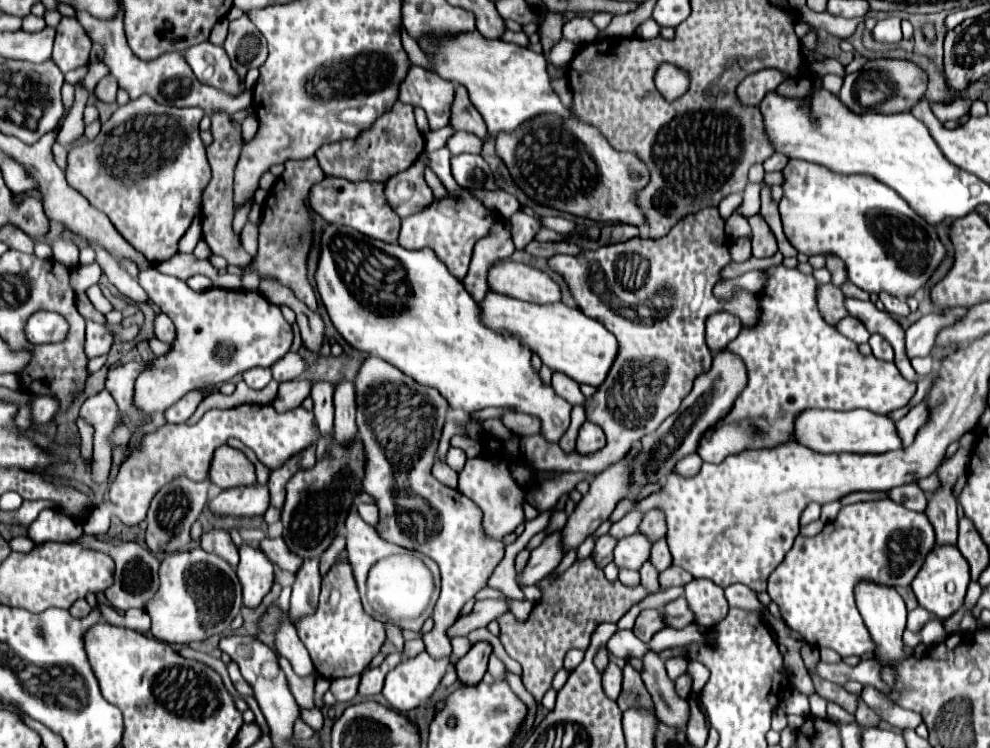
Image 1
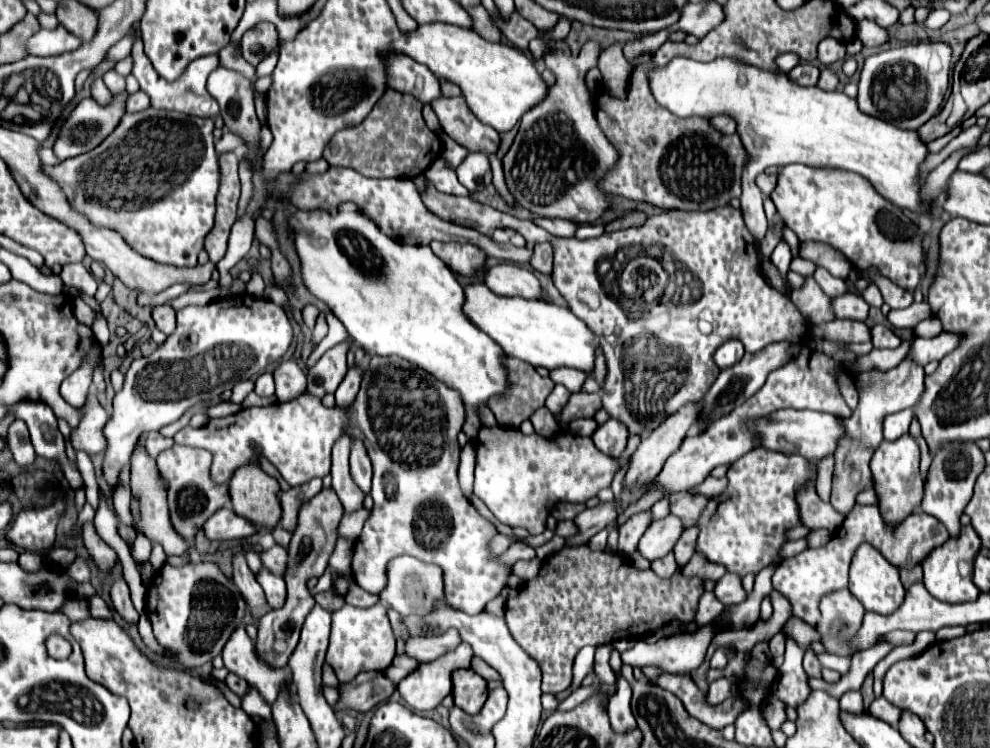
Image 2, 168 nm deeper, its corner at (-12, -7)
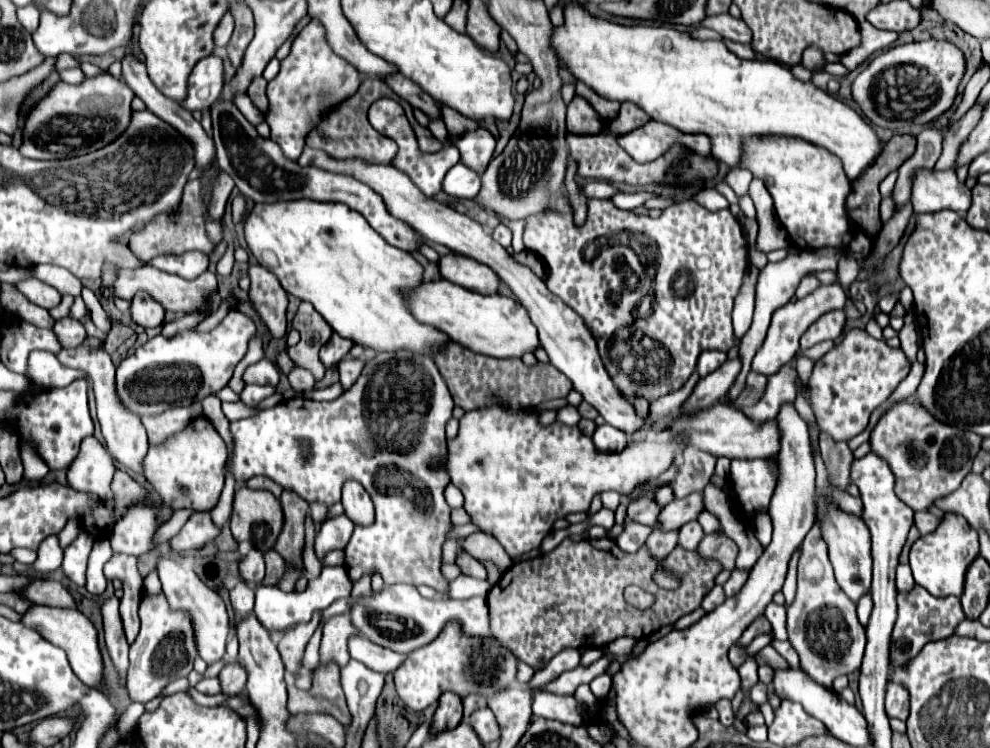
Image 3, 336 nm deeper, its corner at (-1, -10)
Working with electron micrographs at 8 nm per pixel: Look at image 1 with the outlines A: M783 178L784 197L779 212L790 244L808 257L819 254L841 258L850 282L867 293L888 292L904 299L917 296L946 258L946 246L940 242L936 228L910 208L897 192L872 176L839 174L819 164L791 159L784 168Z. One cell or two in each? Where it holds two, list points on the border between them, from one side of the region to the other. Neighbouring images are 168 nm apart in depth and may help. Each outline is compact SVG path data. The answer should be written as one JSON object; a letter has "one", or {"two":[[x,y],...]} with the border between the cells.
{"A":"one"}

